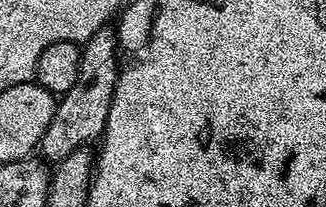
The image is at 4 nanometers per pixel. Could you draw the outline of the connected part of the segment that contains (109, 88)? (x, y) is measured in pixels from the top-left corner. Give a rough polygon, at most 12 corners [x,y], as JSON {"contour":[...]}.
{"contour":[[114,29],[82,43],[77,80],[37,147],[58,164],[102,135],[121,54]]}

